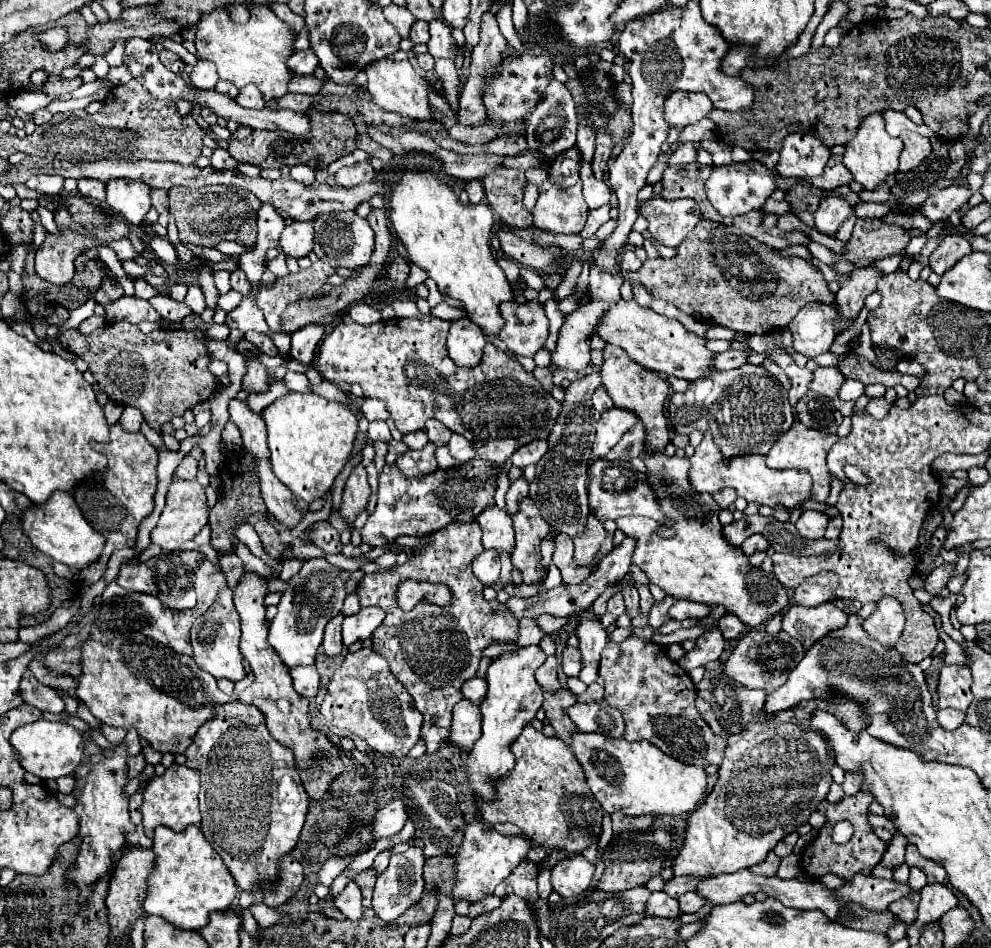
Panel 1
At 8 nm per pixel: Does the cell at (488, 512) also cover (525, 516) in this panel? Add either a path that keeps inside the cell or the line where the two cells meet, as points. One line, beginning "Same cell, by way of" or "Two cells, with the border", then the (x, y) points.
Two cells, with the border (510, 554), (513, 551), (515, 543), (512, 515)

